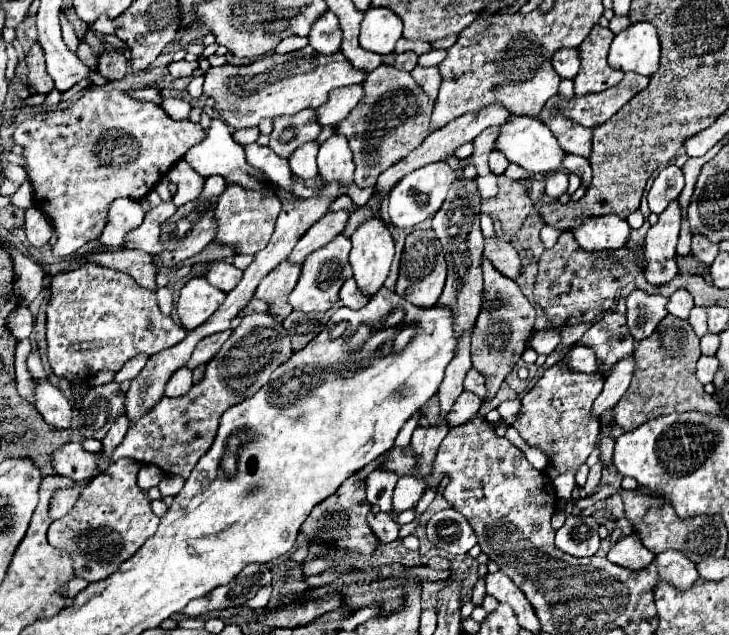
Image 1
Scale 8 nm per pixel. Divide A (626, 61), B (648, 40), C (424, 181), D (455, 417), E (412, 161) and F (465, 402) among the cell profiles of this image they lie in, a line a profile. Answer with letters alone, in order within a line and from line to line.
A B
C
D F
E

